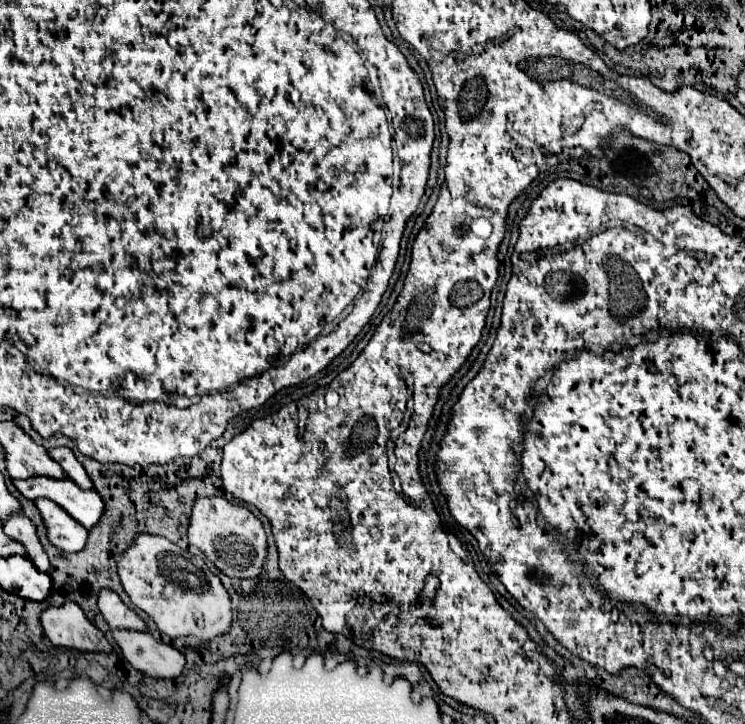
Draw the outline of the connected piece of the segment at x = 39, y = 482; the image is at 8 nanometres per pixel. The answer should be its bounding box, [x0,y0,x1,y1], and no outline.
[14,479,104,529]

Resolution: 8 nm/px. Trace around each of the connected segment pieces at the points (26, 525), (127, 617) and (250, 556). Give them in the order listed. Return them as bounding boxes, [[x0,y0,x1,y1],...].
[[4,515,50,573],[98,591,148,631],[188,497,268,579]]

